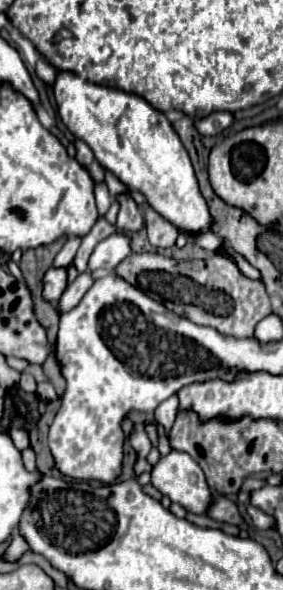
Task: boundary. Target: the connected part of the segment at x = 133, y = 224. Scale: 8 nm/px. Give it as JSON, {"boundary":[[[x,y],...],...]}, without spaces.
{"boundary":[[[120,195],[120,213],[118,213],[118,221],[116,221],[116,227],[120,231],[126,231],[126,233],[132,233],[132,231],[140,231],[144,227],[144,217],[138,209],[138,205],[128,197],[128,195]]]}

